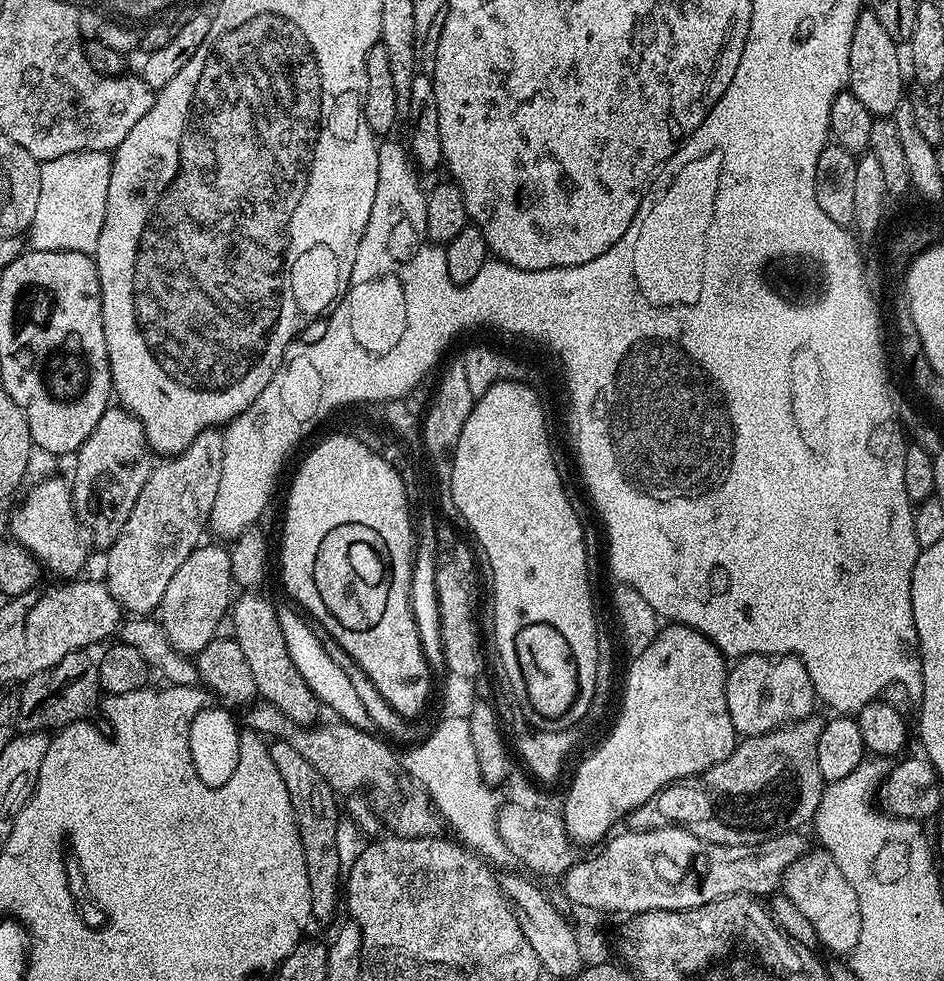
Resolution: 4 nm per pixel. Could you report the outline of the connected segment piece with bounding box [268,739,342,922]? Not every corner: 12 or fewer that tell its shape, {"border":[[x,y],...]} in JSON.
{"border":[[273,739],[294,806],[312,920],[342,904],[342,808],[326,778]]}

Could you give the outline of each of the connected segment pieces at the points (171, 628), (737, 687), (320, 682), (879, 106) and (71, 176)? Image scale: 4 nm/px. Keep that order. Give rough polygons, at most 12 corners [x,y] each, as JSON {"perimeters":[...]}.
{"perimeters":[[[201,543],[158,609],[166,638],[195,657],[229,615],[229,549]],[[741,656],[726,706],[741,737],[813,715],[799,656]],[[276,617],[290,658],[323,707],[371,731],[370,714],[310,627]],[[856,17],[847,87],[873,117],[905,99],[898,41]],[[112,156],[40,165],[33,252],[95,253]]]}

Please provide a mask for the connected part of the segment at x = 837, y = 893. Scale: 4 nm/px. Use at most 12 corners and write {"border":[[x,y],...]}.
{"border":[[805,851],[782,892],[833,957],[858,946],[854,886],[829,852]]}

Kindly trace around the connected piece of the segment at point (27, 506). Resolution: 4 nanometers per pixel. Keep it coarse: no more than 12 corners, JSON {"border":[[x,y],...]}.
{"border":[[67,479],[36,484],[11,539],[56,578],[76,578],[90,541]]}

